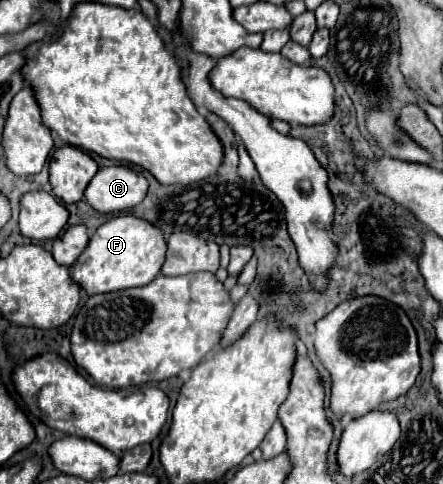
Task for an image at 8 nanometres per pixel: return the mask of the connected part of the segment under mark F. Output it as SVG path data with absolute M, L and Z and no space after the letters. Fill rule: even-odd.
M120 215L112 217L110 221L102 223L96 229L82 255L70 267L70 273L72 281L76 281L76 285L80 285L86 295L110 293L148 285L160 273L164 257L166 257L166 239L164 233L160 233L160 229L138 217Z

